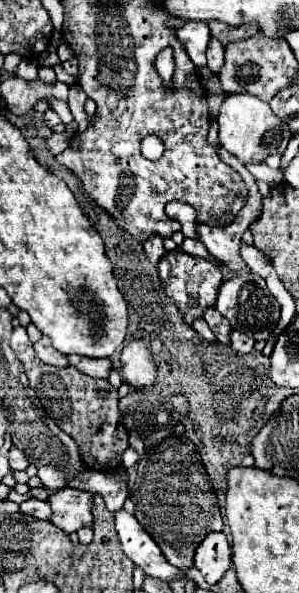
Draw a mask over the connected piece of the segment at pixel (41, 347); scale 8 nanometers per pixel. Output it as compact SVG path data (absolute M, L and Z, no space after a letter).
M43 336L37 344L35 344L35 352L37 352L37 356L43 360L43 362L47 362L47 364L53 364L53 366L69 366L69 360L67 360L67 356L63 356L61 352L57 352L53 346L51 346L51 342L49 342L49 338L47 336Z

